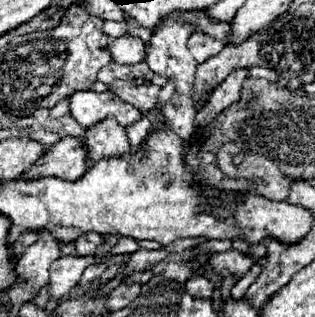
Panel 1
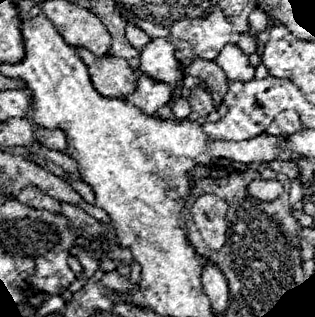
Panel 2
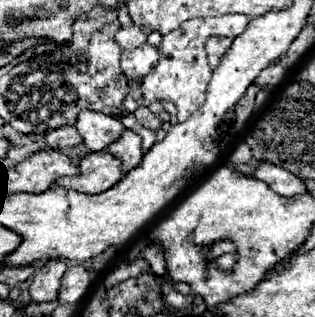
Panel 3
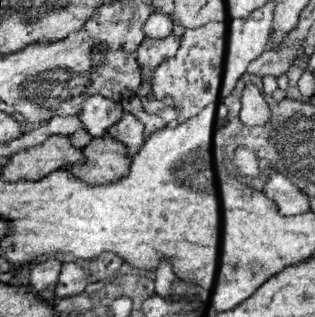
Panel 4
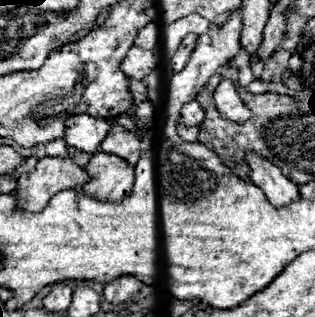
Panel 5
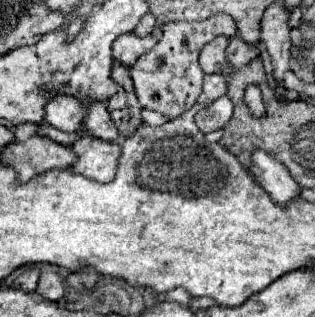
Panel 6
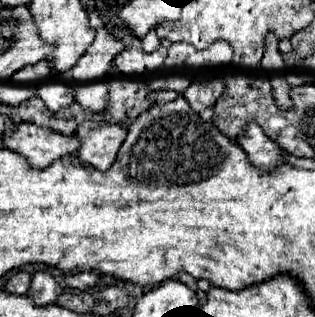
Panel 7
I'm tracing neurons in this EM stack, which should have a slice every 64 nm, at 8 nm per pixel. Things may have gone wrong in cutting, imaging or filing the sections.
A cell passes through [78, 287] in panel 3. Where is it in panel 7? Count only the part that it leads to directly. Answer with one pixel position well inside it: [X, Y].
[44, 290]

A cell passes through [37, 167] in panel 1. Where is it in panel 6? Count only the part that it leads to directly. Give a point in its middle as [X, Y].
[98, 160]

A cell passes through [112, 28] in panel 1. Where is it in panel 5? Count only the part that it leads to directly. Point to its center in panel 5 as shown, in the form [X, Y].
[147, 40]

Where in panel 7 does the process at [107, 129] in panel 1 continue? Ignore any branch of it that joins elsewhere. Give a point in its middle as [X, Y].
[90, 94]

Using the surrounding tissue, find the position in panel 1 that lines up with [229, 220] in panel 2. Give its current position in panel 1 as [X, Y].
[258, 145]

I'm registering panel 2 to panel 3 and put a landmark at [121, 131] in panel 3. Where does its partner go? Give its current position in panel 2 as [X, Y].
[167, 75]

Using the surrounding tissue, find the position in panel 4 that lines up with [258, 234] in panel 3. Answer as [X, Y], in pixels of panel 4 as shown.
[260, 247]

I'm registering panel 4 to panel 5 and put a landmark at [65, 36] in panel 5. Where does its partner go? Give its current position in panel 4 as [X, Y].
[86, 17]

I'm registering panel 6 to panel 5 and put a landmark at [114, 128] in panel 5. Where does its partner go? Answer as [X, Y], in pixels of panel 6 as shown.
[99, 112]

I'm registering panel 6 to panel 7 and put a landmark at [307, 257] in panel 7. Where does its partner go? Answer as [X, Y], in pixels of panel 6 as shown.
[311, 266]

